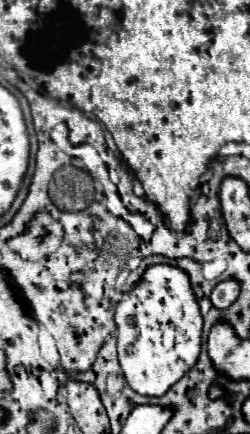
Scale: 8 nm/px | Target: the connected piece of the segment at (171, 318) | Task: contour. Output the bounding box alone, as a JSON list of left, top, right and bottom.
[114,264,202,396]

